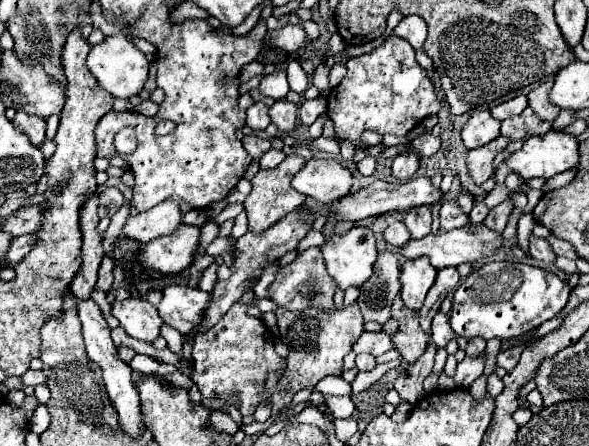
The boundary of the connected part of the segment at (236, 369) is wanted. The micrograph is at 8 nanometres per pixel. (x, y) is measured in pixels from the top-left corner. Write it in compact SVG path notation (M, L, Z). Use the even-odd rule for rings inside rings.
M238 301L230 307L230 311L206 333L198 335L192 345L192 359L194 359L194 381L202 393L202 397L222 397L234 395L240 401L242 417L252 415L260 403L264 381L270 371L282 373L286 363L282 357L274 353L274 341L264 327L262 319L248 315L248 303Z

